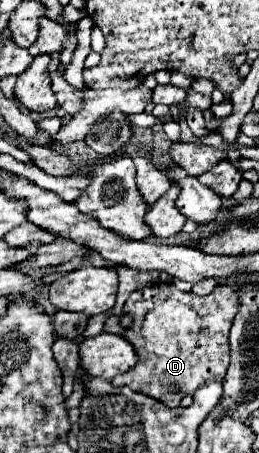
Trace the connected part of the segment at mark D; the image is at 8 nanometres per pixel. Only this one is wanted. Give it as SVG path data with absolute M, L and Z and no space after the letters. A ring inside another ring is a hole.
M146 285L130 293L124 305L124 315L132 317L132 327L124 329L120 317L112 315L104 323L104 331L126 337L138 353L136 367L114 377L114 385L128 385L130 389L150 395L168 407L178 407L184 395L194 395L200 385L224 377L230 363L228 331L234 313L238 311L238 295L230 285L216 285L214 291L204 297L188 293L188 299L182 291L166 295L160 293L160 285ZM190 309L194 309L198 319L182 317L182 313Z

